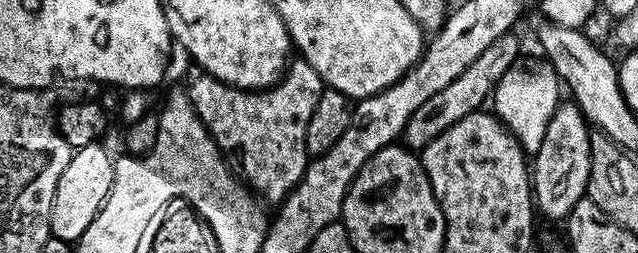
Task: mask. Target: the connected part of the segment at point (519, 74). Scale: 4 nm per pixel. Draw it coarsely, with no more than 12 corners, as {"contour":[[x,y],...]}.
{"contour":[[547,64],[512,68],[495,85],[494,113],[528,155],[561,101]]}

